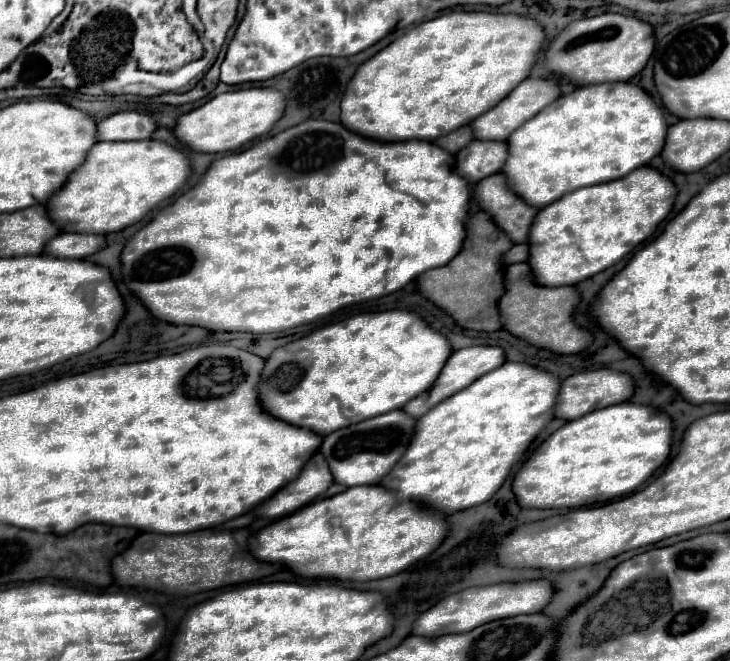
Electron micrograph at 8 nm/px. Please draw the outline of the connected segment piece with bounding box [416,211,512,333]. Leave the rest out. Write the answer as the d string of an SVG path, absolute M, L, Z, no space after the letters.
M474 213L466 221L466 239L460 253L444 267L426 271L418 277L418 293L432 301L436 307L446 311L462 329L472 331L498 331L500 317L496 311L496 301L504 293L504 265L500 257L512 247L506 235L490 221L488 213Z

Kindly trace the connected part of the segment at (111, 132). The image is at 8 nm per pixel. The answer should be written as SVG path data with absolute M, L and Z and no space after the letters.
M124 111L102 119L96 125L96 139L98 141L140 141L150 139L156 123L136 111Z

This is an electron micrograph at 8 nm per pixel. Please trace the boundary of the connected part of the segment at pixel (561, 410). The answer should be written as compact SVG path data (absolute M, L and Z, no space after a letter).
M610 369L576 373L576 375L562 381L560 391L558 391L558 401L554 405L554 417L564 419L564 421L578 419L578 417L582 417L590 411L624 403L632 397L632 393L634 393L634 381L626 373L616 373L616 371L610 371Z

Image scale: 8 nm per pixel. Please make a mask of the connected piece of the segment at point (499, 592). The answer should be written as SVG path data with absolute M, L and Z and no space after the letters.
M530 581L530 583L500 583L488 587L470 587L460 593L448 595L438 601L434 607L424 611L412 625L410 635L420 637L442 637L448 633L466 633L478 625L490 623L494 619L506 619L524 613L538 613L548 605L554 589L548 581Z

